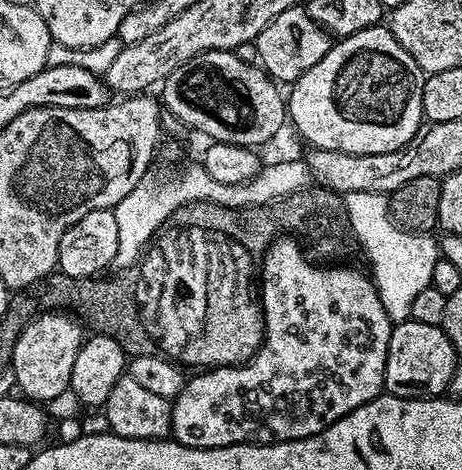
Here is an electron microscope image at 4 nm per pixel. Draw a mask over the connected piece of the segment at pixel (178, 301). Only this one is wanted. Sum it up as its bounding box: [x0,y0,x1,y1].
[135,227,265,368]

